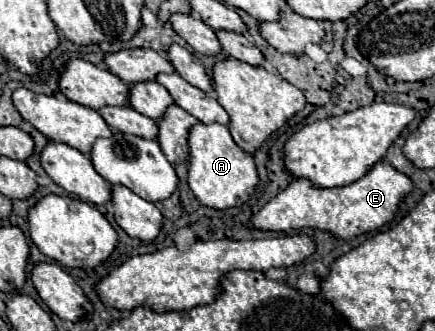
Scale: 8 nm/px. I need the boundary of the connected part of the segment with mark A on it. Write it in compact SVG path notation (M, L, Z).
M197 122L189 130L189 188L203 206L225 210L231 206L241 206L249 200L249 194L257 186L257 168L253 156L241 150L227 126L223 124L201 124Z

